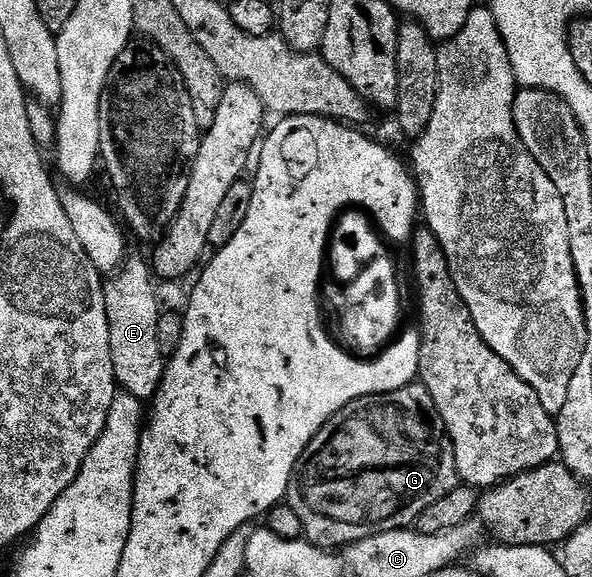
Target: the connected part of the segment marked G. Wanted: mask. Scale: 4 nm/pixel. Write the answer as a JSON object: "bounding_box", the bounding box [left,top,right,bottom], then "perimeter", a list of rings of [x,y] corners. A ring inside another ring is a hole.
{"bounding_box":[287,382,459,550],"perimeter":[[[414,382],[394,392],[380,392],[377,396],[364,396],[358,400],[352,400],[342,412],[335,413],[319,430],[319,434],[315,434],[315,438],[299,458],[297,469],[293,472],[293,480],[289,484],[287,502],[291,506],[291,510],[295,510],[295,514],[299,514],[299,522],[303,522],[304,539],[317,548],[344,550],[363,538],[371,538],[375,534],[383,534],[400,528],[408,529],[410,526],[416,525],[419,514],[423,514],[423,510],[427,510],[427,506],[439,502],[439,498],[443,498],[443,494],[451,494],[451,490],[455,490],[457,487],[459,487],[459,477],[455,466],[455,450],[449,433],[445,431],[443,418],[438,414],[427,386],[420,382]]]}

